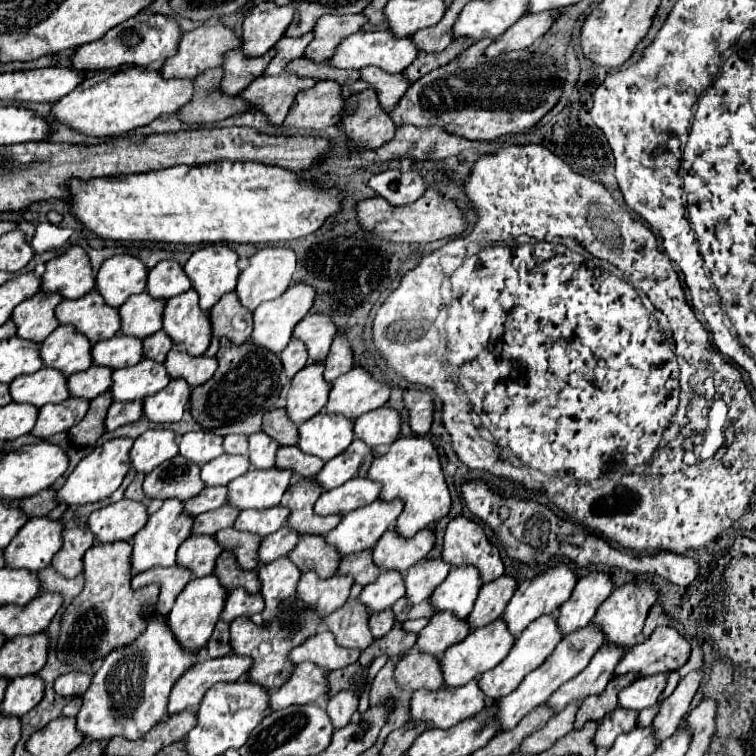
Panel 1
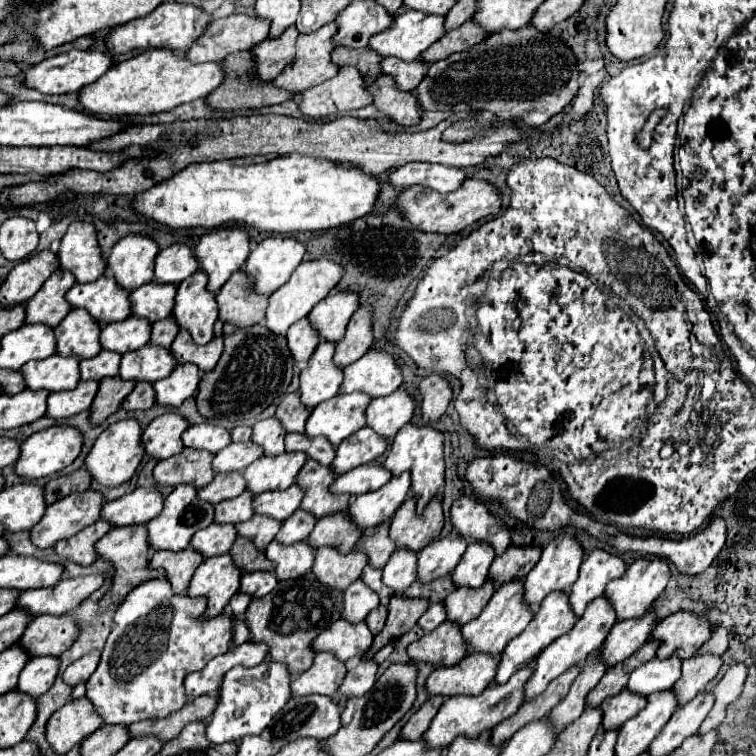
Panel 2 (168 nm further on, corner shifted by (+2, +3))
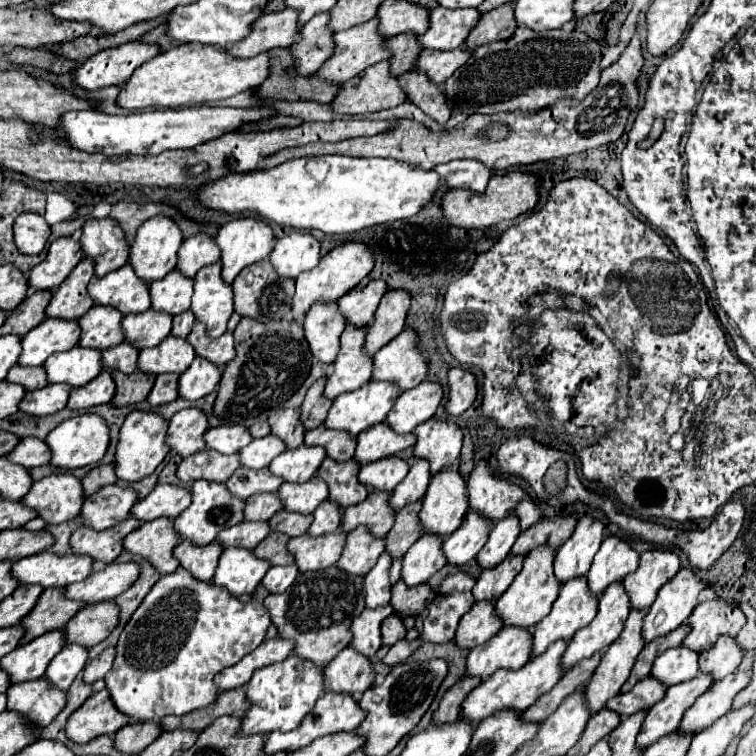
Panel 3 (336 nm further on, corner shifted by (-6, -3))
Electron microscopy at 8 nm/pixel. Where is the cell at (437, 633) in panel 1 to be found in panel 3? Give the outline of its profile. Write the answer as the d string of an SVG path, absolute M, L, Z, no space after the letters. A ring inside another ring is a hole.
M506 557L496 569L486 569L472 589L474 599L476 601L498 599L504 593L504 589L508 589L508 585L514 581L514 577L520 573L522 561L524 557Z

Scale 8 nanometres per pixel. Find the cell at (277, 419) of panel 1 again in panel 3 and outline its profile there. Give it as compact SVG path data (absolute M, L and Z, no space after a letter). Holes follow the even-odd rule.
M326 377L318 379L308 389L308 393L304 397L304 403L300 405L300 421L302 421L302 425L304 425L306 431L308 429L316 429L318 425L322 425L324 419L326 419L326 413L328 413L328 409L332 405L332 401L328 401L328 399L322 397L324 381L326 381Z

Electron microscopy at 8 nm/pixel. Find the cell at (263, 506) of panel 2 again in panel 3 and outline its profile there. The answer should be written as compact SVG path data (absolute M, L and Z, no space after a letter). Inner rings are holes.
M312 477L302 485L294 485L294 483L280 485L278 497L284 505L284 511L310 515L328 497L328 487L322 479Z

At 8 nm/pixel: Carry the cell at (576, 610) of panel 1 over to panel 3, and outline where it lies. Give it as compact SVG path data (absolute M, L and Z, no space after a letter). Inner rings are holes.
M606 537L594 555L592 567L586 575L588 589L594 597L600 597L604 589L616 581L624 581L628 573L638 569L638 553L618 537Z

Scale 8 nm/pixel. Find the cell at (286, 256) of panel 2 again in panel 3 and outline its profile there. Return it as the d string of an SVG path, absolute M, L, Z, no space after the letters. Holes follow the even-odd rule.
M292 231L276 241L270 263L284 279L296 279L300 273L316 267L320 261L320 243L310 233Z

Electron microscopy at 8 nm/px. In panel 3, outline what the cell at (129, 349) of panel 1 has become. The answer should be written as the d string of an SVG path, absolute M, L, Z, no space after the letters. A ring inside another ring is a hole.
M148 309L138 315L126 315L122 319L122 329L124 329L124 339L136 349L156 347L164 337L170 335L172 317L168 313L158 313Z

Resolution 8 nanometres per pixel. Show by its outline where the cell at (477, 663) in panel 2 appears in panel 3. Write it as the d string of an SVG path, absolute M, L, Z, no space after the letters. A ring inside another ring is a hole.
M504 627L486 645L470 651L466 659L466 677L486 681L498 669L516 671L530 659L532 633L528 629Z

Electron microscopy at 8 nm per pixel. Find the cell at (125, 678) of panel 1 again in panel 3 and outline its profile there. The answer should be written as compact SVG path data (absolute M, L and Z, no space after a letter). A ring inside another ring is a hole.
M176 569L176 573L170 573L170 575L162 575L156 585L150 589L150 593L144 597L144 601L140 603L140 607L134 611L134 615L130 617L130 621L126 623L124 631L120 633L120 639L118 639L118 645L116 645L116 659L114 659L114 667L108 671L108 675L104 677L106 681L106 689L110 693L110 699L114 701L116 709L124 715L130 717L130 721L160 721L162 717L166 715L186 715L194 709L200 709L200 707L206 707L210 705L216 695L218 695L218 689L214 687L212 683L212 677L222 671L224 667L230 667L234 663L238 663L244 655L248 655L250 651L254 651L262 641L264 641L264 635L266 635L266 629L270 625L270 617L262 605L262 599L268 595L268 591L264 587L258 587L256 593L254 593L254 599L250 603L242 603L240 599L236 597L228 597L228 591L224 587L218 587L218 585L212 585L212 583L202 583L202 581L196 581L188 571L184 569Z

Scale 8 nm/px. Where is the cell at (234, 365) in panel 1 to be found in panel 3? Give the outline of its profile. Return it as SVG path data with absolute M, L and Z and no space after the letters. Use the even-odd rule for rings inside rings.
M240 319L234 341L236 357L224 367L214 401L214 415L222 423L240 423L240 415L242 421L256 419L264 411L280 407L302 387L312 365L302 325L296 321L260 323L256 319Z

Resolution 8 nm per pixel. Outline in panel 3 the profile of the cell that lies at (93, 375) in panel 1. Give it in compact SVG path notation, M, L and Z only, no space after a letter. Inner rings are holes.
M120 343L112 349L106 349L102 353L102 371L122 371L122 373L134 373L136 371L136 357L138 349L134 349L130 343Z

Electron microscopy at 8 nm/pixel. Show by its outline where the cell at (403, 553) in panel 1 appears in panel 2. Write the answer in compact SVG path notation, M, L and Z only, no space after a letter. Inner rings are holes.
M442 493L432 499L424 511L418 515L416 511L416 497L408 497L400 509L396 511L392 525L390 525L390 537L396 541L398 547L410 547L414 551L420 551L420 547L434 541L444 527L444 511L442 511Z

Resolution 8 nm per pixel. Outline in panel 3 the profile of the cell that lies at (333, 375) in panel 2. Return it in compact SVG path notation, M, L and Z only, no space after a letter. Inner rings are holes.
M348 327L340 337L340 351L332 363L332 373L326 377L324 397L334 401L338 395L356 391L370 379L372 357L362 353L366 329Z

